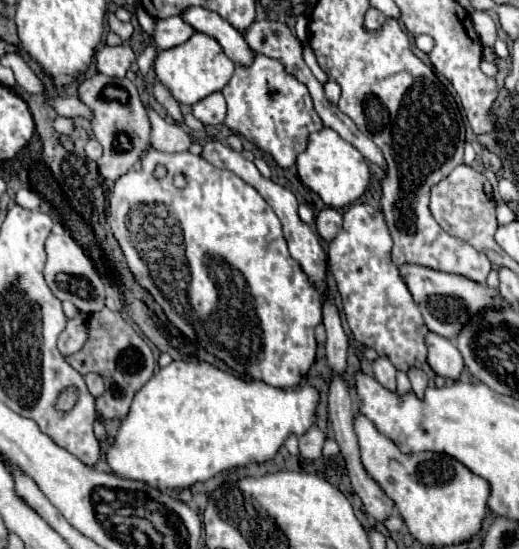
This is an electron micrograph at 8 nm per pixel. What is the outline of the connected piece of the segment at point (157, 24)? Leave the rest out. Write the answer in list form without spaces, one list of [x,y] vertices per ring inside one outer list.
[[[168,17],[168,19],[156,19],[154,21],[154,43],[158,49],[172,49],[176,45],[182,45],[194,29],[184,23],[180,17]]]

